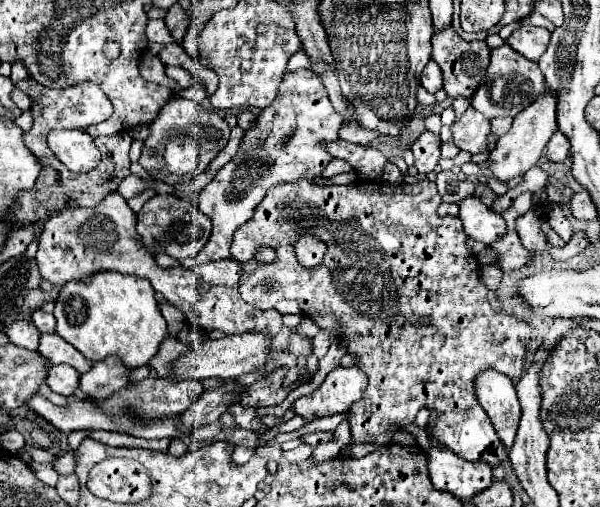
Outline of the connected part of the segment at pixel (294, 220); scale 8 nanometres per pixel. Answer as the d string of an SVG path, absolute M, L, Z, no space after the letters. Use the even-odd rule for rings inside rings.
M296 181L296 183L278 183L276 187L272 187L268 191L268 195L264 197L264 201L256 207L254 217L244 223L244 227L238 227L238 231L234 233L234 241L232 241L232 257L238 259L240 263L248 263L244 265L244 279L240 279L240 297L258 309L272 309L276 305L276 301L280 299L294 299L298 301L302 315L310 317L320 329L338 329L342 337L346 337L348 343L348 353L356 357L356 365L366 373L368 377L368 387L362 395L360 401L352 403L352 407L348 409L348 423L352 429L352 445L356 443L378 443L378 445L388 445L390 443L390 433L388 433L388 425L410 425L416 417L416 413L426 405L428 409L436 409L440 413L438 425L434 427L434 437L444 443L450 451L454 451L458 457L466 459L466 461L486 461L490 463L490 467L498 467L500 463L506 461L508 451L504 445L500 445L500 439L490 423L490 419L484 415L484 409L480 407L478 399L476 399L476 389L474 389L474 379L480 371L484 369L494 369L500 371L504 375L508 375L508 379L512 379L512 383L518 383L520 375L522 375L522 367L524 367L524 359L526 359L526 349L528 343L532 339L532 329L520 321L516 315L498 315L488 299L486 299L486 287L480 281L480 265L476 261L476 257L468 251L466 247L466 235L462 229L462 223L458 217L454 215L446 215L440 217L438 215L438 205L442 203L442 197L436 189L434 181L416 181L416 183L400 183L400 185L388 185L388 183L376 183L376 181L366 181L366 183L350 183L350 185L332 185L332 187L324 187L320 183L314 181ZM302 233L310 233L320 237L324 243L328 243L328 251L326 257L322 261L320 267L314 269L306 269L298 263L296 255L294 255L294 243ZM258 247L272 247L276 251L276 259L274 263L258 263L256 259L256 251Z

